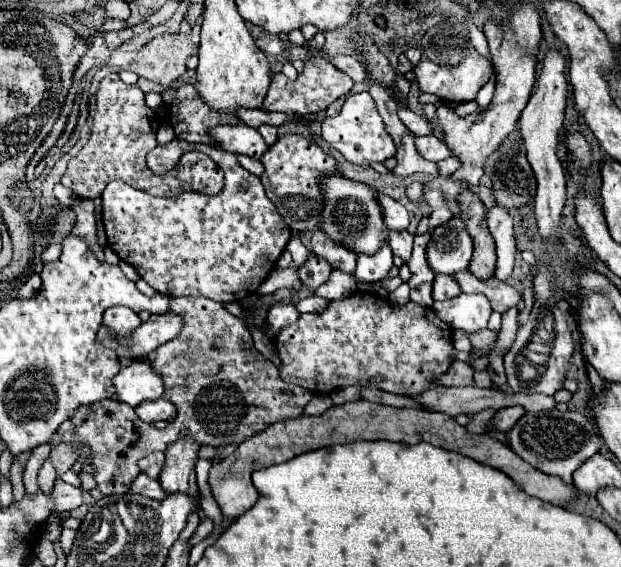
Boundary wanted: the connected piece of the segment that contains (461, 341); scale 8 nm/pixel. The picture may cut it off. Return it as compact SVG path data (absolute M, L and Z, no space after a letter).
M456 329L453 331L452 343L456 347L456 351L472 351L470 339L468 339L468 335L462 330Z

